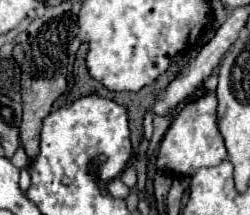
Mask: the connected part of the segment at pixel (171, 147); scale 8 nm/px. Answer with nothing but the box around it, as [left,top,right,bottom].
[158,92,226,176]

